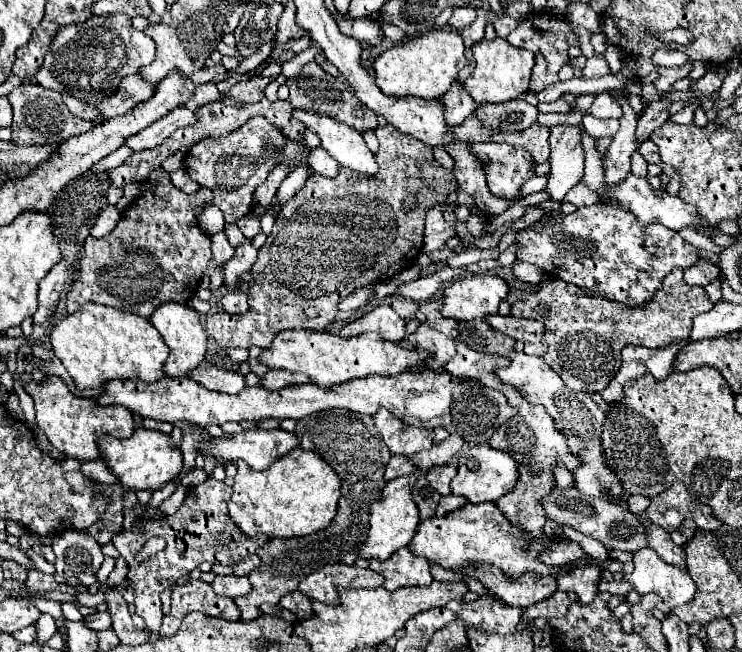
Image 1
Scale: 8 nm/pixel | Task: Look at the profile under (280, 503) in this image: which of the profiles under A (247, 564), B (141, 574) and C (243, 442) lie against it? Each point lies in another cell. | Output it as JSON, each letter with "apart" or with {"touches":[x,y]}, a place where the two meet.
{"A":"apart","B":{"touches":[235,522]},"C":{"touches":[267,466]}}

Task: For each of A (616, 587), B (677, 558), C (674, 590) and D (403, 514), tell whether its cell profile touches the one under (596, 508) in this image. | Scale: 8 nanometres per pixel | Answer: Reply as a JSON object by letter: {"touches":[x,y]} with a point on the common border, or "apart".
{"A":"apart","B":{"touches":[646,529]},"C":{"touches":[639,549]},"D":"apart"}

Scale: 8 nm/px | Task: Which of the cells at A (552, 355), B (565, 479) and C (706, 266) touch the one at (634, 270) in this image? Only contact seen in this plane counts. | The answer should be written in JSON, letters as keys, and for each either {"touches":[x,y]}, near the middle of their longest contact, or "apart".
{"A":{"touches":[637,304]},"B":"apart","C":{"touches":[693,264]}}

